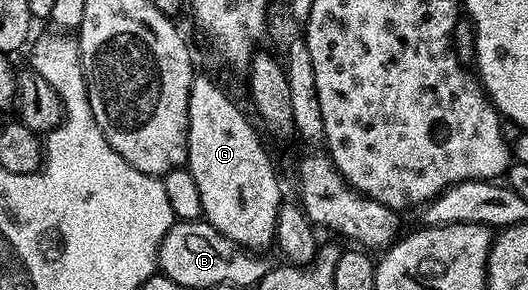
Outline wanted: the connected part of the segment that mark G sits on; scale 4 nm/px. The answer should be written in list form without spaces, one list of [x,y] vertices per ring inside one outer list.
[[[194,75],[189,95],[189,158],[187,167],[199,185],[199,198],[203,198],[202,217],[209,221],[219,234],[231,238],[235,243],[250,250],[265,250],[274,243],[275,218],[283,203],[281,184],[273,169],[273,160],[265,149],[263,141],[257,137],[255,129],[249,125],[241,108],[209,76]]]

